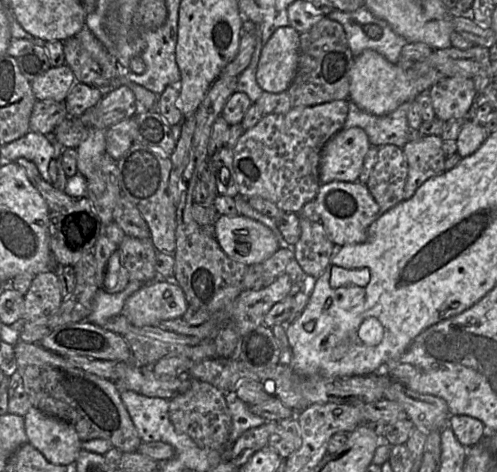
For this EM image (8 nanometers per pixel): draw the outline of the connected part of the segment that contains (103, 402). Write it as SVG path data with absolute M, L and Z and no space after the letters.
M19 340L14 345L14 356L32 406L70 423L81 441L104 439L122 452L137 452L142 440L121 401L120 389L113 381L73 366L65 357L37 343Z

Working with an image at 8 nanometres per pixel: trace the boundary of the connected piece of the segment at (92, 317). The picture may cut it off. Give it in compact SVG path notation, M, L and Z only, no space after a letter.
M157 275L152 282L142 282L142 281L130 281L129 284L126 286L126 288L118 293L107 293L103 289L99 289L97 293L95 294L94 300L93 300L93 306L90 314L88 315L87 319L85 321L91 322L93 324L96 324L101 327L105 327L106 323L114 318L115 316L118 316L122 313L122 309L124 307L125 301L136 291L138 291L140 288L146 286L146 283L153 283L153 282L160 282L160 281L168 281L168 282L176 282L175 277L172 278L164 278L163 276Z

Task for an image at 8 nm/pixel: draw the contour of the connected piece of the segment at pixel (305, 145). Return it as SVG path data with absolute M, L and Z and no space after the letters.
M348 99L335 100L314 106L293 107L287 113L264 115L254 127L243 132L233 148L233 169L239 194L244 198L261 197L273 202L279 209L285 212L300 213L304 204L316 198L318 189L321 185L319 180L319 164L322 148L336 133L344 129L343 127L347 115Z

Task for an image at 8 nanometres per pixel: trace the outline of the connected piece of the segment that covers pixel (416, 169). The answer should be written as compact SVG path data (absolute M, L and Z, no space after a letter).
M428 135L411 140L402 148L408 163L404 199L411 198L426 180L445 171L442 143L440 136Z

